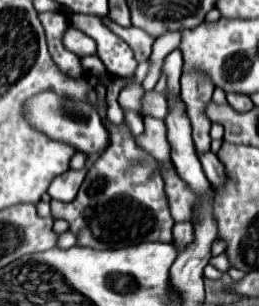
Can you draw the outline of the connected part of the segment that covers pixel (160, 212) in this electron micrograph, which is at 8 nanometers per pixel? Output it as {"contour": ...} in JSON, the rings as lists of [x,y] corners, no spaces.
{"contour":[[[103,119],[103,123],[111,127],[111,145],[87,171],[71,203],[51,201],[53,217],[69,223],[69,231],[77,237],[77,245],[81,247],[121,249],[143,241],[173,243],[171,229],[175,221],[169,215],[159,161],[137,145],[135,135],[125,123],[113,125],[107,119]]]}

